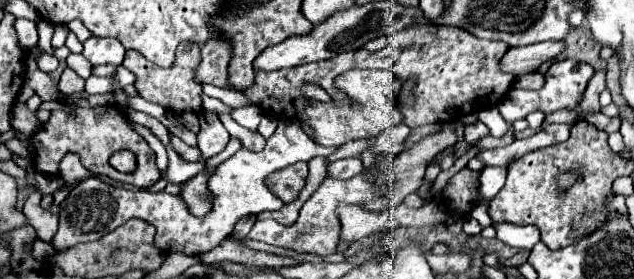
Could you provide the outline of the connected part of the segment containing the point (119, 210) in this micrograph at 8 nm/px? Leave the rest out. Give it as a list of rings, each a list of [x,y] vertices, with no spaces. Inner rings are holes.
[[[279,121],[277,131],[267,139],[267,145],[259,153],[251,153],[251,149],[239,149],[233,157],[227,159],[229,165],[223,163],[219,167],[219,175],[211,177],[209,189],[213,195],[213,207],[205,217],[193,217],[181,195],[169,195],[165,191],[127,191],[107,185],[99,179],[85,179],[75,189],[71,189],[65,201],[59,205],[59,231],[55,235],[55,245],[77,245],[97,241],[107,233],[115,231],[125,221],[137,217],[151,223],[157,229],[155,247],[159,247],[161,251],[201,255],[217,247],[225,237],[229,237],[229,233],[241,217],[259,215],[263,211],[277,211],[283,207],[281,199],[265,187],[267,175],[291,163],[309,163],[313,157],[327,157],[333,151],[335,149],[323,147],[309,139],[297,121]]]

